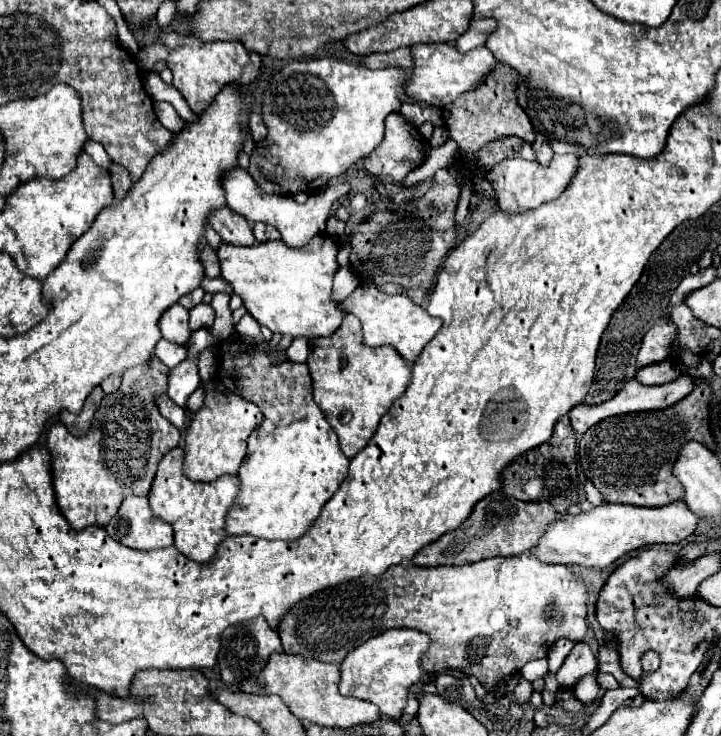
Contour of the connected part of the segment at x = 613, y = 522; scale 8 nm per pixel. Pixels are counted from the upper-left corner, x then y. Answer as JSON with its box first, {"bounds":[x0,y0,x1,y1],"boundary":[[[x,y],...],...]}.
{"bounds":[532,502,698,568],"boundary":[[[674,502],[662,508],[640,508],[626,504],[600,504],[588,512],[566,514],[546,526],[532,554],[544,564],[578,564],[584,568],[608,568],[612,562],[630,550],[648,544],[674,544],[688,538],[698,524],[698,518],[686,504]]]}

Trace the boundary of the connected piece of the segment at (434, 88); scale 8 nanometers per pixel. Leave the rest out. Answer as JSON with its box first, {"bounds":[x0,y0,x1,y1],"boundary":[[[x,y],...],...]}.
{"bounds":[406,44,498,108],"boundary":[[[452,44],[412,46],[412,56],[414,56],[414,72],[408,82],[406,94],[416,102],[438,108],[452,104],[462,92],[476,88],[478,82],[482,82],[482,78],[486,78],[498,64],[494,60],[494,54],[486,46],[478,46],[468,54],[460,54]]]}

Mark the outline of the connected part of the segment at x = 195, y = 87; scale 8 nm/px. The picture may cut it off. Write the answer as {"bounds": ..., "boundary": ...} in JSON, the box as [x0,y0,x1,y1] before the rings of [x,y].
{"bounds":[136,28,262,114],"boundary":[[[162,28],[162,38],[156,44],[143,47],[136,55],[136,62],[141,70],[149,71],[149,66],[153,66],[157,61],[168,64],[168,68],[174,74],[174,86],[182,92],[192,112],[196,114],[204,112],[226,84],[234,80],[240,84],[252,82],[258,76],[258,68],[262,64],[262,58],[258,54],[248,52],[238,40],[216,40],[204,42],[200,48],[188,48],[188,36],[178,34],[174,38],[174,30],[168,28]]]}

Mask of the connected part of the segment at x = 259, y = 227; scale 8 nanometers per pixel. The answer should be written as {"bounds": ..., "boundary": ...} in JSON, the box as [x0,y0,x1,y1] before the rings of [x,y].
{"bounds":[254,222,280,242],"boundary":[[[256,222],[254,224],[254,236],[256,236],[256,242],[268,242],[268,240],[278,240],[280,232],[270,224]]]}

